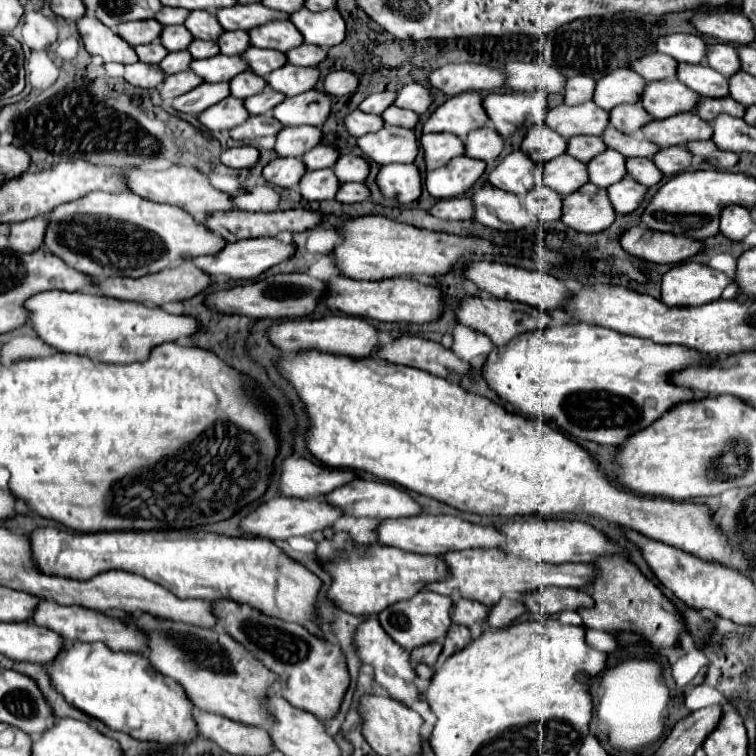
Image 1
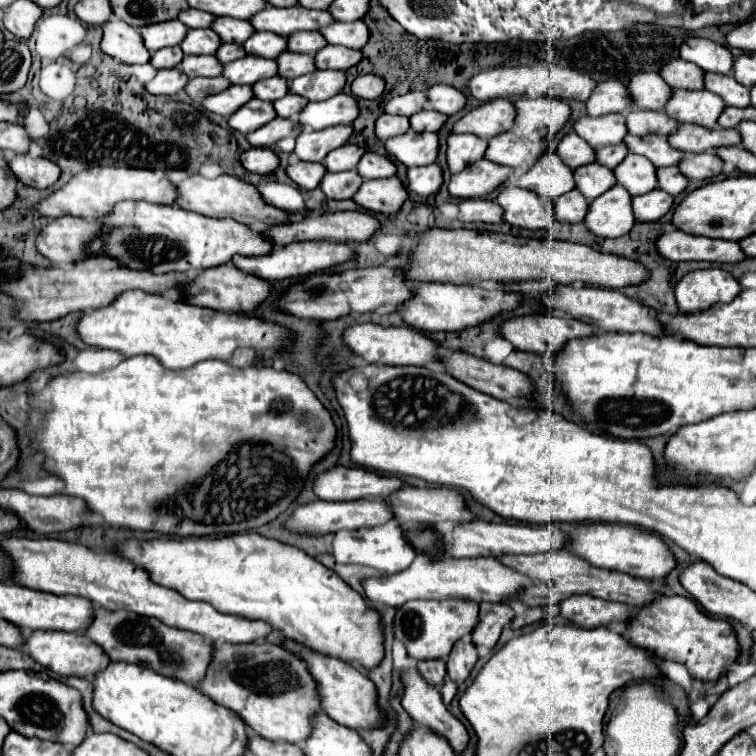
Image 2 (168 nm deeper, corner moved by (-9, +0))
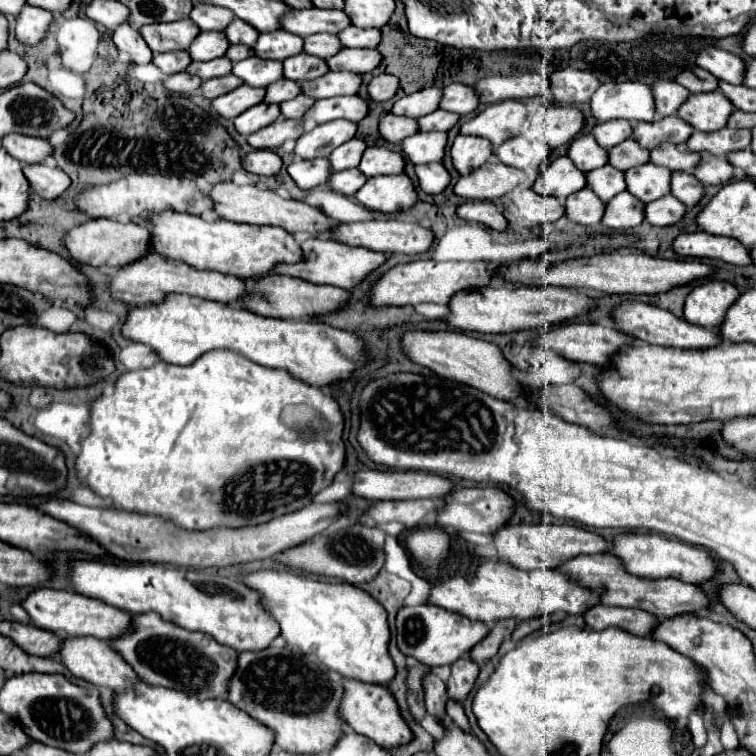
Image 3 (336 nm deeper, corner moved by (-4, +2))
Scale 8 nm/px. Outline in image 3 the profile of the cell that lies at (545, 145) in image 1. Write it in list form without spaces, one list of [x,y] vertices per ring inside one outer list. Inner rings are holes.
[[[579,134],[569,150],[567,150],[567,158],[583,172],[587,170],[595,170],[607,164],[607,150],[603,150],[601,146],[597,146],[595,138],[591,138],[591,134]]]

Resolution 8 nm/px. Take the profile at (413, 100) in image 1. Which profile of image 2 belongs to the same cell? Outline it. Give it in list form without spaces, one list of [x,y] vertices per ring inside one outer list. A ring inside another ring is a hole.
[[[438,84],[428,90],[428,108],[436,110],[436,112],[452,116],[452,114],[460,112],[464,106],[466,106],[466,96],[452,86]]]

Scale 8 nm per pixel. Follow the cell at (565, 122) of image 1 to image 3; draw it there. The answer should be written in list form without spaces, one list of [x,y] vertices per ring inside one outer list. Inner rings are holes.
[[[627,120],[599,122],[593,126],[591,134],[601,148],[609,150],[611,146],[617,146],[619,142],[623,142],[631,134],[631,122],[627,122]]]

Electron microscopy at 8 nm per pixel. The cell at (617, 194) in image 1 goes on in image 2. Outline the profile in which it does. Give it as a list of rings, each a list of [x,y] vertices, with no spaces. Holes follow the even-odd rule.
[[[654,190],[644,196],[632,198],[632,208],[638,222],[658,222],[670,212],[672,204],[674,198],[662,190]]]

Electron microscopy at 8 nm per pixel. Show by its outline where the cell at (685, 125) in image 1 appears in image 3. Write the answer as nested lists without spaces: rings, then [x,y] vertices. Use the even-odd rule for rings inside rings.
[[[721,128],[715,132],[693,132],[691,138],[685,142],[689,152],[711,152],[711,154],[729,154],[733,150],[743,150],[751,144],[749,130],[731,130]]]

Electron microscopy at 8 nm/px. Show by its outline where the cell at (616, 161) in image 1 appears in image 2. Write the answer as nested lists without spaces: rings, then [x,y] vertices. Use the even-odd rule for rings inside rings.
[[[628,154],[622,164],[614,168],[614,176],[618,184],[622,184],[630,196],[642,196],[658,188],[658,178],[656,178],[656,166],[644,156],[638,154]]]

